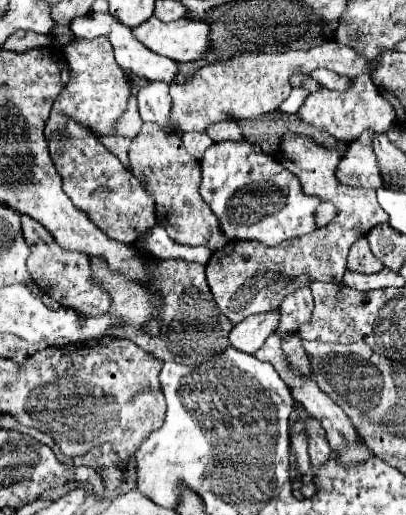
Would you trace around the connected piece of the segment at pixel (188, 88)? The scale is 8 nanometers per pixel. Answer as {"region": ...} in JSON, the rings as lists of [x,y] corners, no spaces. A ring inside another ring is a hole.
{"region":[[[325,41],[323,45],[309,51],[287,51],[287,53],[243,53],[237,57],[237,79],[223,79],[221,75],[195,75],[187,83],[173,83],[169,95],[173,99],[171,127],[175,131],[205,131],[207,125],[225,119],[253,119],[265,113],[273,113],[291,93],[289,79],[295,73],[311,73],[315,69],[329,69],[341,75],[359,77],[371,75],[379,65],[379,59],[369,61],[367,57],[355,53],[351,47]],[[187,113],[187,117],[177,115]]]}

